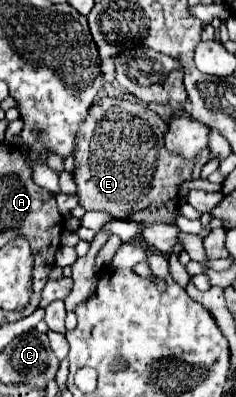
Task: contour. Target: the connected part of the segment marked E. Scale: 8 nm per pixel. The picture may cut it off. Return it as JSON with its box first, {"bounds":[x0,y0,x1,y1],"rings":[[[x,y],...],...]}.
{"bounds":[74,97,210,227],"rings":[[[106,97],[106,99],[100,99],[96,105],[92,105],[76,135],[74,181],[78,185],[80,205],[86,211],[104,211],[112,215],[114,219],[136,221],[142,227],[148,227],[154,223],[176,223],[176,217],[180,215],[178,187],[184,181],[192,181],[200,177],[202,167],[210,161],[210,147],[202,149],[196,159],[184,159],[182,155],[166,149],[164,145],[166,131],[168,131],[168,125],[142,103]]]}

